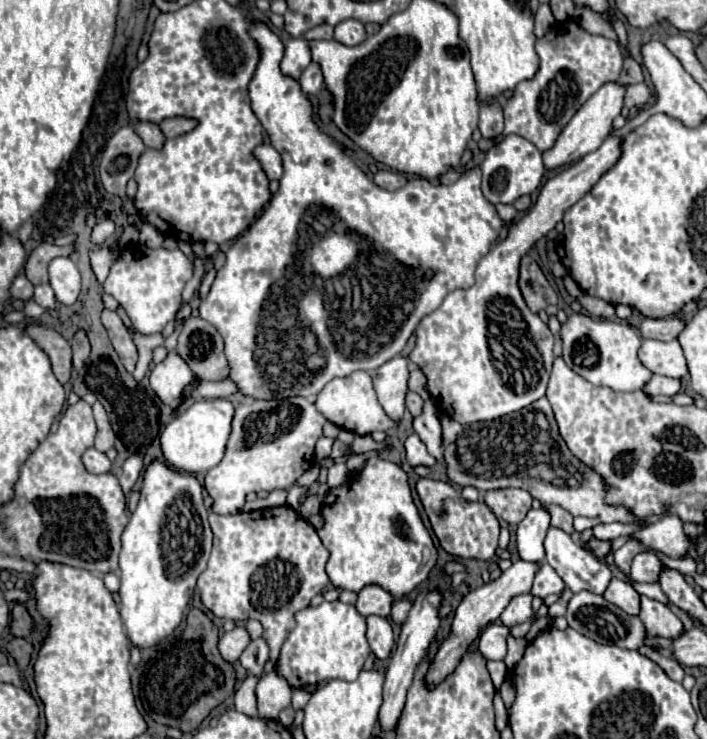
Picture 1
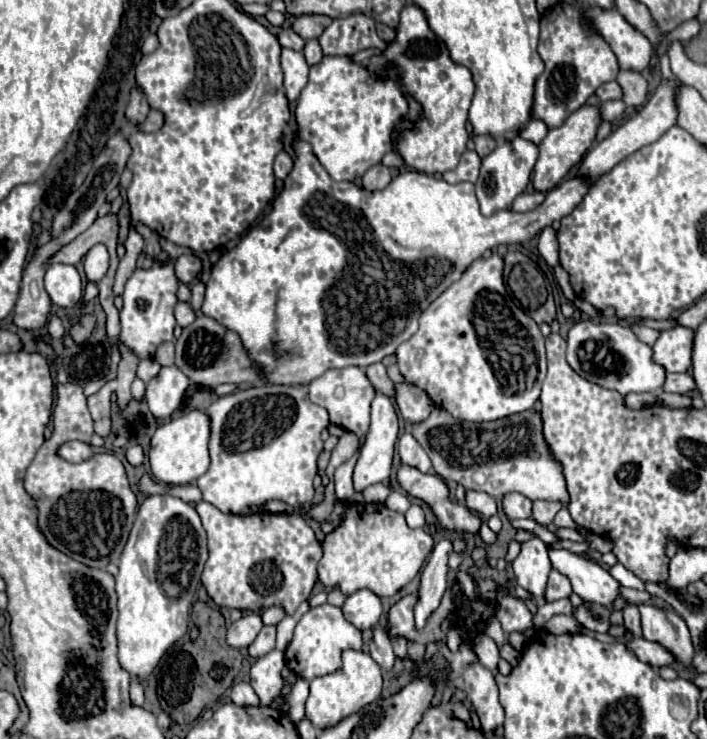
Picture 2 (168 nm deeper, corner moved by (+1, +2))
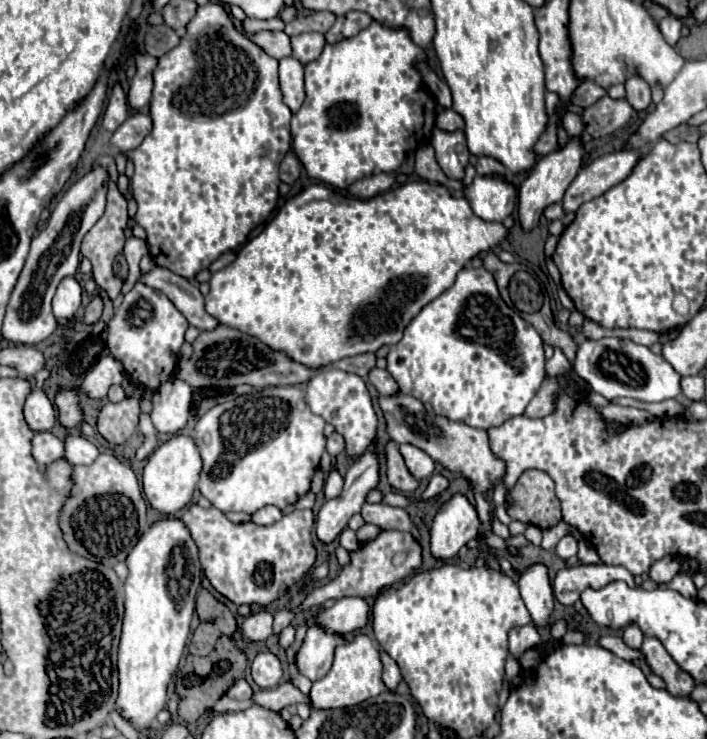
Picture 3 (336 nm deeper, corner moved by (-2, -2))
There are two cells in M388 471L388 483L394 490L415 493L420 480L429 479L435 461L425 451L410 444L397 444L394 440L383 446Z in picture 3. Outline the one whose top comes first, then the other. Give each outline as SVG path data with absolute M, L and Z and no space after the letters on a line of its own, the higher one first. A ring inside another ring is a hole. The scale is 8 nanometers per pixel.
M394 440L388 441L383 446L383 451L386 457L386 468L388 471L388 483L394 490L400 490L405 492L415 493L417 487L419 487L420 481L414 479L410 475L410 471L406 468L402 454L399 451L399 444Z
M399 444L399 451L402 454L406 468L414 479L429 479L435 469L435 461L425 451L410 444Z

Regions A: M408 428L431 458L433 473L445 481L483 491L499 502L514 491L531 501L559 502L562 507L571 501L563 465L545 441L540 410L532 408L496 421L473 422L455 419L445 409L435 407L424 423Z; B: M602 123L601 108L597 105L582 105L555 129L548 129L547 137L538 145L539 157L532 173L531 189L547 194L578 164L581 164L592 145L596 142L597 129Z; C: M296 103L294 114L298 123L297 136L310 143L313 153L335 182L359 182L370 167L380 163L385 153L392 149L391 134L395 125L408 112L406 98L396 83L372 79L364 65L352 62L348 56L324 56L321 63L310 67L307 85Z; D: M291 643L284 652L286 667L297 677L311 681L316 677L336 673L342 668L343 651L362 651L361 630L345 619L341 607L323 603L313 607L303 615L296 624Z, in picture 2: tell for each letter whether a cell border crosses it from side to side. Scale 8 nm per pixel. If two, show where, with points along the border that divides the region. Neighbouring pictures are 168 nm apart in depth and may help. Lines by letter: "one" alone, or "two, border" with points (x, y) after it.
A: one
B: one
C: one
D: one

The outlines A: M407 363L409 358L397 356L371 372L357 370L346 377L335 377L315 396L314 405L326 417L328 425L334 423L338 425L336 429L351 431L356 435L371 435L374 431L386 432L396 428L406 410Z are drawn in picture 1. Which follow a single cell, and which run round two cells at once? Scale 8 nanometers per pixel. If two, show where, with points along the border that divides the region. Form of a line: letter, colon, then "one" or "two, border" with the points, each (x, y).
A: two, border (369, 372), (377, 402), (397, 423)

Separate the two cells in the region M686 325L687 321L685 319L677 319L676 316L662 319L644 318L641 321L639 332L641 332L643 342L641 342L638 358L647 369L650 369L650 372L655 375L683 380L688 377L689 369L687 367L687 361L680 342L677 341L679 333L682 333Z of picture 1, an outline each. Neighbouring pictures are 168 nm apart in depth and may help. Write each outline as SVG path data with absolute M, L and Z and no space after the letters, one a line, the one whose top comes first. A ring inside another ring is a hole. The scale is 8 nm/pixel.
M676 316L662 319L644 318L639 326L639 332L641 332L643 340L655 339L668 342L677 339L686 325L687 321L685 319L677 319Z
M645 339L638 352L640 362L655 375L686 379L689 374L687 361L680 342Z

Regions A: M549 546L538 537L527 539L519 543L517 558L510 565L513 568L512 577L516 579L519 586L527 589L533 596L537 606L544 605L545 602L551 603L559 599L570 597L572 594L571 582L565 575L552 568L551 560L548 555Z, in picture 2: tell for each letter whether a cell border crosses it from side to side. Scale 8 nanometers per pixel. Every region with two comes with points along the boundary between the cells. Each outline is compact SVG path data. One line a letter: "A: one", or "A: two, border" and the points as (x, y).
A: two, border (552, 568), (547, 576), (543, 591), (543, 598), (546, 601)

